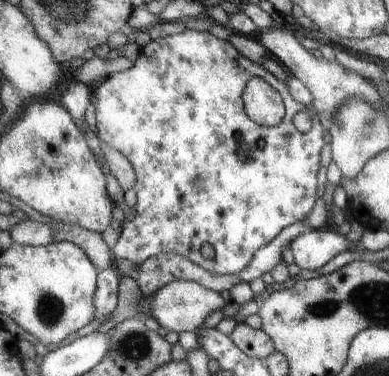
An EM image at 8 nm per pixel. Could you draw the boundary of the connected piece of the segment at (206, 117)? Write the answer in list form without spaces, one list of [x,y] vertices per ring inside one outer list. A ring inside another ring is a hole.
[[[184,30],[179,34],[173,34],[161,38],[150,40],[144,47],[140,48],[139,56],[133,65],[121,72],[105,76],[91,87],[91,104],[94,109],[94,121],[96,122],[95,135],[99,141],[109,145],[112,149],[119,151],[133,169],[136,182],[134,191],[136,192],[137,202],[132,207],[134,216],[126,220],[120,227],[120,235],[115,244],[110,248],[113,260],[122,260],[141,264],[150,256],[157,253],[173,253],[191,261],[194,265],[201,267],[204,271],[211,274],[237,274],[244,269],[252,259],[253,253],[262,246],[267,245],[277,233],[292,225],[294,222],[301,221],[304,216],[313,208],[316,201],[316,174],[320,169],[320,150],[323,148],[323,127],[320,126],[318,116],[311,108],[305,107],[295,102],[288,93],[286,85],[279,82],[273,75],[269,74],[264,67],[259,67],[251,63],[249,59],[242,56],[226,40],[223,41],[213,37],[209,32],[197,32]],[[258,76],[263,79],[281,97],[285,107],[285,115],[282,121],[275,126],[259,126],[257,123],[249,121],[245,116],[242,105],[241,95],[244,86],[251,77]],[[298,112],[307,112],[311,120],[311,128],[307,133],[300,133],[295,129],[291,122],[292,117]],[[245,143],[252,151],[251,158],[245,162],[240,161],[234,151],[237,145]],[[204,243],[208,243],[215,251],[213,259],[205,260],[201,257],[200,249]]]

